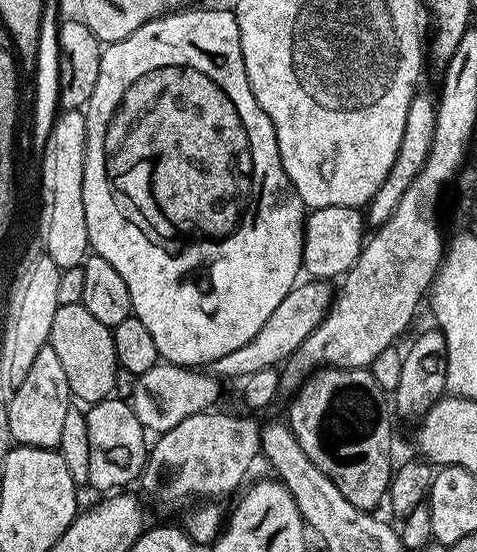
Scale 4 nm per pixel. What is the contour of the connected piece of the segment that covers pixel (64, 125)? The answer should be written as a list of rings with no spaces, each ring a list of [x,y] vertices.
[[[62,110],[54,118],[51,133],[43,146],[40,190],[44,194],[45,205],[41,218],[46,222],[45,256],[52,258],[60,269],[77,268],[85,261],[90,248],[88,238],[88,218],[84,218],[84,158],[86,157],[86,114],[82,110]]]

